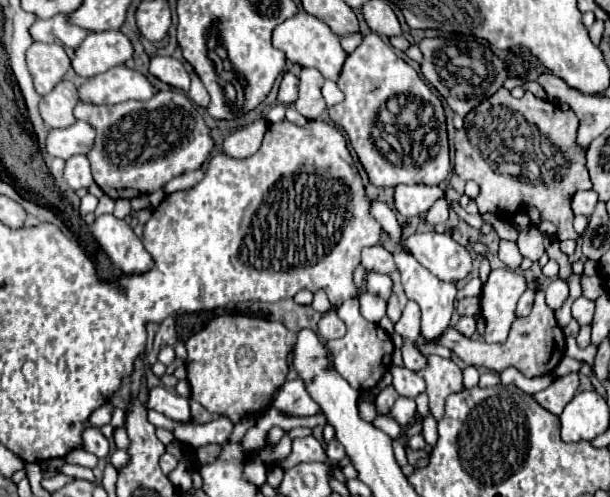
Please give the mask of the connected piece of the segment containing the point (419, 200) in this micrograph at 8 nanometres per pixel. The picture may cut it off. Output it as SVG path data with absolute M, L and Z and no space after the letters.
M397 185L395 187L395 207L403 217L423 215L441 197L443 197L443 191L439 187L429 187L429 185Z

